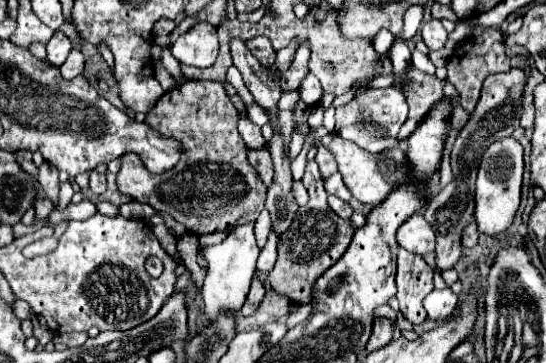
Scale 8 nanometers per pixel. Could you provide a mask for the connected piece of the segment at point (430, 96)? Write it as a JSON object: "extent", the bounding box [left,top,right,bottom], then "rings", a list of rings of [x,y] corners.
{"extent":[398,66,444,140],"rings":[[[412,66],[406,68],[406,74],[408,74],[412,86],[410,86],[410,90],[404,92],[408,102],[410,102],[410,114],[408,114],[408,120],[404,122],[402,130],[400,130],[400,136],[398,136],[402,140],[406,140],[408,134],[412,134],[412,130],[426,116],[430,106],[444,96],[442,94],[442,82],[438,82],[436,76],[428,76],[428,74],[424,74]]]}

